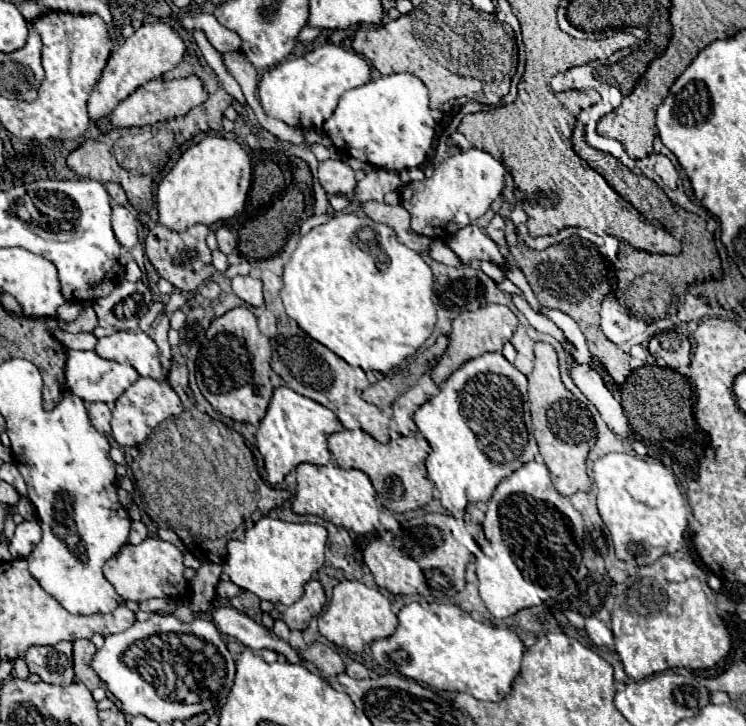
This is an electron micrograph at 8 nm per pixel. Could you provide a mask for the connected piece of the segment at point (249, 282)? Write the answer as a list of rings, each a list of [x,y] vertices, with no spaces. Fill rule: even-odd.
[[[236,276],[236,278],[232,278],[232,290],[246,304],[250,304],[250,306],[264,306],[262,280],[252,278],[252,276]]]

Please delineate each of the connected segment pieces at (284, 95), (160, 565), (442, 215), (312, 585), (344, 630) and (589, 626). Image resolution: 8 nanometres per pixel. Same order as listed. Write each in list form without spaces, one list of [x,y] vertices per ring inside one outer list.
[[[324,44],[300,58],[290,58],[266,70],[258,84],[260,104],[266,116],[286,122],[302,130],[320,130],[322,124],[334,114],[340,96],[356,86],[370,82],[370,66],[366,60],[334,44]]]
[[[146,538],[140,544],[124,544],[106,564],[104,576],[114,584],[116,592],[124,600],[150,600],[150,598],[172,598],[178,602],[188,602],[190,590],[188,580],[184,578],[182,552],[160,538]]]
[[[470,148],[466,154],[450,156],[434,170],[430,178],[412,182],[400,190],[402,206],[412,216],[412,230],[422,236],[446,240],[460,228],[472,224],[490,208],[490,204],[502,192],[504,174],[504,164],[484,150]]]
[[[308,580],[302,598],[290,606],[276,604],[272,616],[284,620],[290,630],[294,630],[294,628],[306,630],[308,622],[322,612],[324,602],[326,602],[326,596],[324,596],[322,584],[318,580]]]
[[[342,580],[334,586],[332,600],[324,614],[318,616],[320,634],[326,636],[332,644],[346,648],[350,652],[360,654],[364,646],[368,646],[376,638],[390,636],[398,626],[398,618],[390,608],[388,598],[384,598],[378,590],[368,588],[358,580]]]
[[[596,616],[586,618],[586,632],[588,632],[590,640],[592,640],[596,646],[610,646],[610,644],[614,642],[612,630],[610,630],[602,620],[598,620]]]

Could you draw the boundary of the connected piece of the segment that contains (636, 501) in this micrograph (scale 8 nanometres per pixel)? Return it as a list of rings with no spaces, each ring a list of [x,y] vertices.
[[[606,454],[594,462],[594,480],[598,486],[598,510],[612,534],[616,556],[630,566],[646,566],[664,554],[674,554],[684,546],[684,532],[688,526],[688,506],[676,486],[674,474],[662,462],[638,458],[632,454]]]

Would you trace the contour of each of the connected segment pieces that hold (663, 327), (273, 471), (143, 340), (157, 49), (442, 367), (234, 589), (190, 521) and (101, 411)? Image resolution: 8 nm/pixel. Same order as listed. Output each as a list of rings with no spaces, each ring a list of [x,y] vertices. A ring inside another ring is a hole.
[[[608,294],[608,296],[602,300],[600,316],[602,316],[602,330],[604,330],[606,338],[612,340],[614,344],[619,346],[626,353],[628,353],[634,345],[632,344],[632,340],[634,340],[636,344],[642,344],[656,334],[662,333],[672,327],[671,321],[667,318],[654,320],[652,323],[648,323],[645,320],[642,320],[642,318],[636,318],[634,315],[628,314],[628,312],[618,304],[616,296],[612,296],[612,294]],[[650,324],[652,324],[652,326],[658,326],[658,330],[654,330],[654,334],[648,338],[648,326],[650,326]]]
[[[280,386],[274,390],[274,396],[270,400],[268,412],[262,418],[256,434],[256,446],[264,458],[268,482],[280,484],[288,472],[292,472],[298,464],[310,462],[310,464],[328,464],[330,450],[328,450],[328,436],[342,430],[340,420],[332,410],[326,406],[294,392],[288,386]]]
[[[114,332],[112,336],[100,338],[96,344],[96,354],[116,362],[128,362],[144,378],[164,380],[164,370],[160,364],[160,352],[154,340],[144,332]]]
[[[160,20],[142,24],[130,38],[126,38],[118,50],[108,58],[108,64],[102,72],[100,82],[92,90],[88,98],[88,116],[90,120],[98,122],[100,118],[110,116],[110,112],[124,100],[128,98],[138,86],[146,84],[148,80],[160,78],[164,72],[176,68],[180,60],[186,54],[186,44],[184,38],[178,34],[178,30],[170,24],[164,24]]]
[[[488,304],[484,308],[478,308],[476,312],[464,312],[454,320],[454,330],[450,336],[448,350],[444,352],[442,360],[432,368],[430,376],[436,384],[442,384],[456,368],[460,368],[464,362],[484,354],[484,352],[502,352],[502,346],[516,330],[516,316],[514,312],[504,304]]]
[[[220,580],[220,586],[218,586],[218,596],[220,596],[222,600],[230,600],[230,598],[234,598],[234,596],[242,594],[242,592],[244,592],[244,590],[242,590],[240,586],[232,584],[230,580],[228,580],[228,582],[222,582],[222,580]]]
[[[184,412],[158,424],[138,450],[140,470],[146,480],[144,502],[148,504],[148,516],[158,528],[174,530],[202,562],[222,564],[226,560],[226,542],[238,530],[236,520],[240,520],[240,512],[256,522],[282,506],[290,496],[286,490],[266,486],[244,438],[220,420],[200,420],[192,412]],[[232,502],[240,504],[242,510],[236,512]]]
[[[92,402],[92,404],[88,404],[88,416],[90,416],[92,426],[98,432],[110,436],[110,432],[112,432],[112,428],[110,428],[112,414],[110,414],[110,408],[104,402]]]

